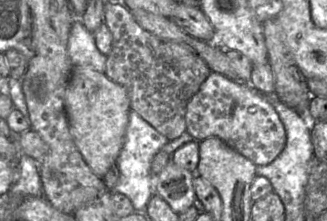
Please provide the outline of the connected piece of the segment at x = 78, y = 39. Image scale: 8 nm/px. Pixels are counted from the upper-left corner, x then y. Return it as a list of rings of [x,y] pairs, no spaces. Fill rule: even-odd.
[[[76,19],[70,32],[68,54],[74,67],[86,66],[98,72],[105,72],[107,56],[102,54],[90,33],[80,19]]]

